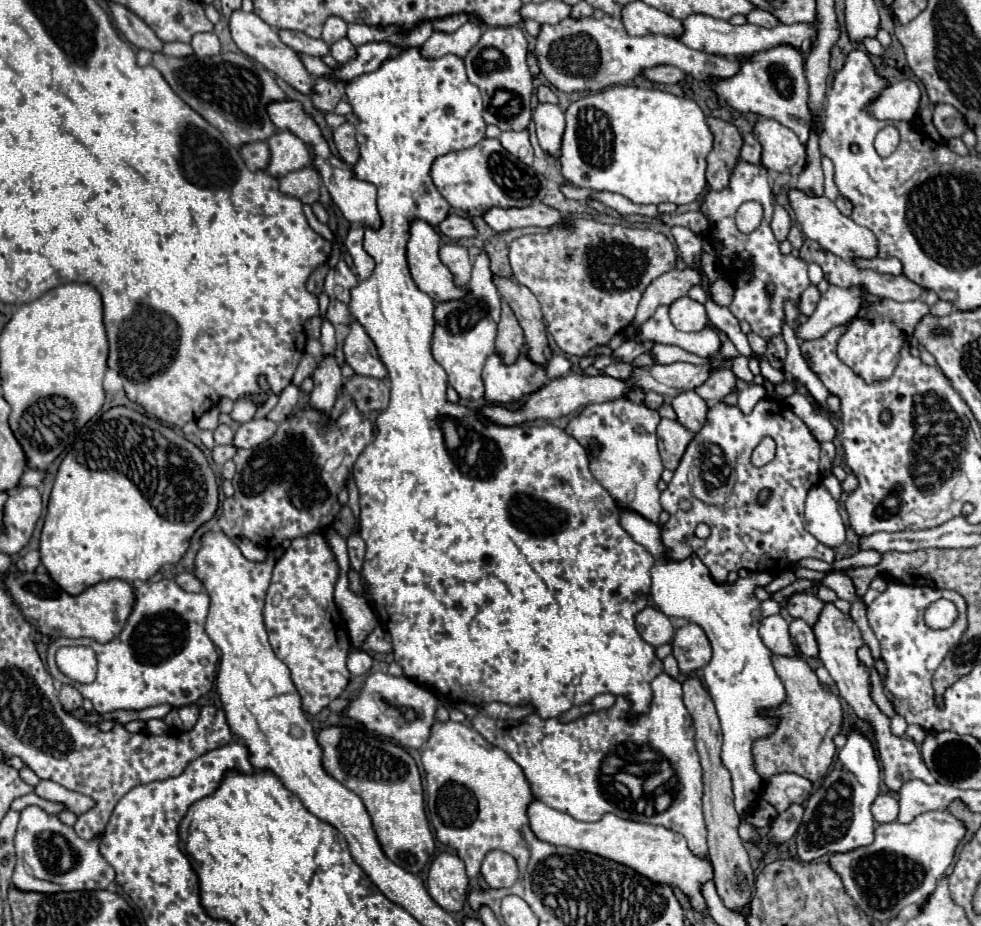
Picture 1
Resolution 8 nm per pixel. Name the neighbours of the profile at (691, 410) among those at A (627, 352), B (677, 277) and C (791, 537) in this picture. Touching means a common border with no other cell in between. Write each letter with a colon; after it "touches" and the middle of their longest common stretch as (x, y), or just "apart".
A: apart
B: apart
C: touches (704, 421)

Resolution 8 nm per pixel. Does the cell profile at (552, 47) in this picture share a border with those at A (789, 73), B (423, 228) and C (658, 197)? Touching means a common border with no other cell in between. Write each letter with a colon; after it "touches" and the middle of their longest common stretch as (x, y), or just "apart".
A: touches (726, 77)
B: apart
C: touches (605, 88)

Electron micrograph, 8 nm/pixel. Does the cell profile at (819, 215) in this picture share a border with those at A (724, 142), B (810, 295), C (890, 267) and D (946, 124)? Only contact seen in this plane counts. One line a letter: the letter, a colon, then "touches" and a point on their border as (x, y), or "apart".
A: apart
B: apart
C: touches (863, 257)
D: apart

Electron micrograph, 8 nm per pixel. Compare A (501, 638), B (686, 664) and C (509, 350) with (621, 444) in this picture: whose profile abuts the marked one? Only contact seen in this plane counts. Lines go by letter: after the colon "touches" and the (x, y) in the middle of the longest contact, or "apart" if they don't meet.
A: touches (602, 485)
B: apart
C: apart

